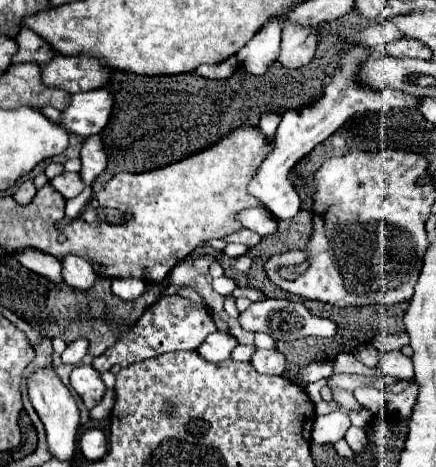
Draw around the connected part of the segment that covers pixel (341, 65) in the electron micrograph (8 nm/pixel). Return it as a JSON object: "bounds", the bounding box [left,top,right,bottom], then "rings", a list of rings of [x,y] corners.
{"bounds":[248,47,418,219],"rings":[[[350,47],[344,53],[338,55],[336,71],[330,77],[328,89],[324,91],[324,97],[320,99],[320,105],[312,105],[312,109],[290,109],[284,113],[276,135],[274,135],[274,149],[266,155],[262,165],[256,169],[248,183],[248,193],[256,197],[264,209],[268,209],[278,219],[290,219],[300,211],[300,199],[294,187],[290,187],[288,173],[294,163],[310,153],[318,143],[322,143],[326,137],[330,137],[340,125],[344,125],[352,115],[362,115],[366,111],[384,111],[384,109],[404,109],[404,107],[418,107],[418,99],[412,95],[406,95],[398,89],[374,89],[364,85],[358,79],[358,73],[362,65],[370,59],[370,51],[364,47]]]}

